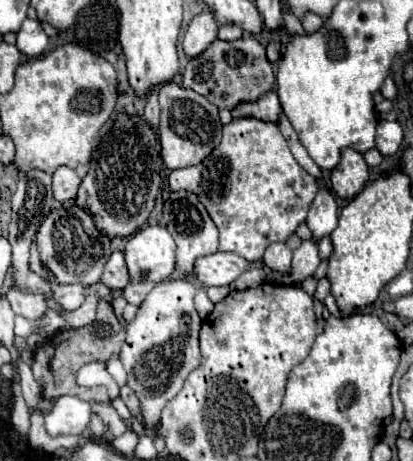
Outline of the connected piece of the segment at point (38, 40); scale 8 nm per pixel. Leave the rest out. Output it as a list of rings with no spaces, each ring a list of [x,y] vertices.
[[[27,18],[17,32],[17,48],[27,56],[41,56],[49,46],[49,38],[39,20]]]

